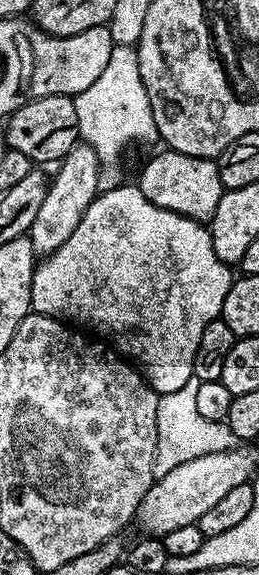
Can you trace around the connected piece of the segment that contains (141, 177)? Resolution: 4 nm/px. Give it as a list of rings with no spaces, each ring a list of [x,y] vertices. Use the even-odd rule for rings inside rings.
[[[162,149],[142,167],[136,179],[136,186],[152,201],[152,205],[168,209],[172,213],[180,213],[198,223],[209,224],[216,213],[216,205],[220,205],[223,193],[220,173],[215,160],[204,157],[188,157],[179,151]]]

